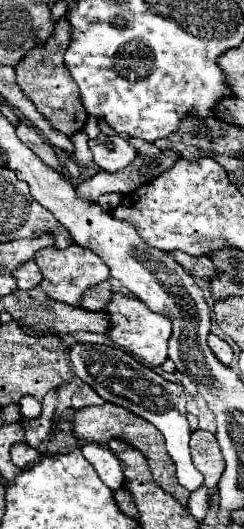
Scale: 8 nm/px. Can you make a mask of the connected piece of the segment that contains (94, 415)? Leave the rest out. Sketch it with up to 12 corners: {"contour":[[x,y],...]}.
{"contour":[[118,404],[80,408],[76,438],[134,446],[156,484],[184,508],[190,492],[148,420]]}

